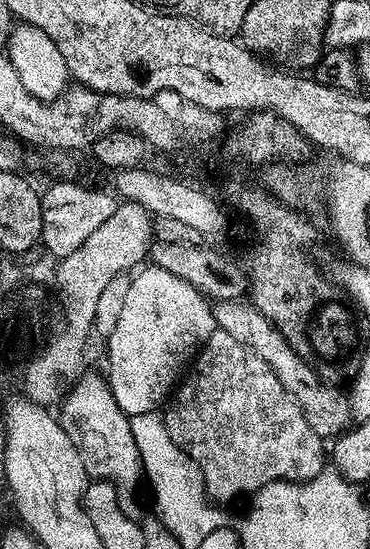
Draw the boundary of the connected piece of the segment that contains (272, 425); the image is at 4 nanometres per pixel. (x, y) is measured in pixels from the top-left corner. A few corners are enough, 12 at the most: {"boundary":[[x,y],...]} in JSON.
{"boundary":[[216,328],[162,416],[224,504],[325,469],[269,364]]}

